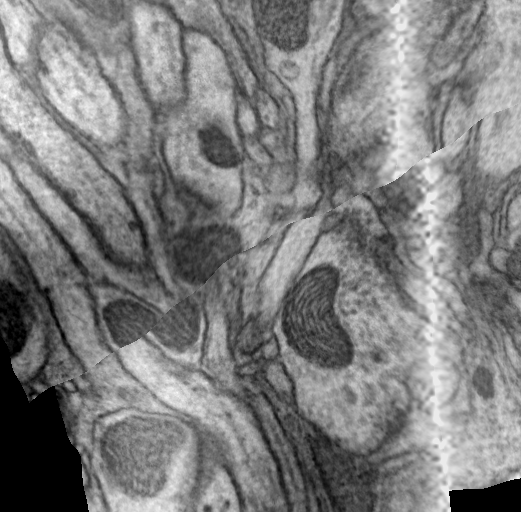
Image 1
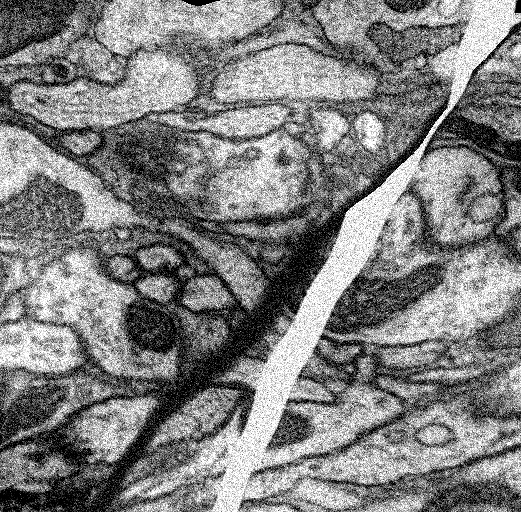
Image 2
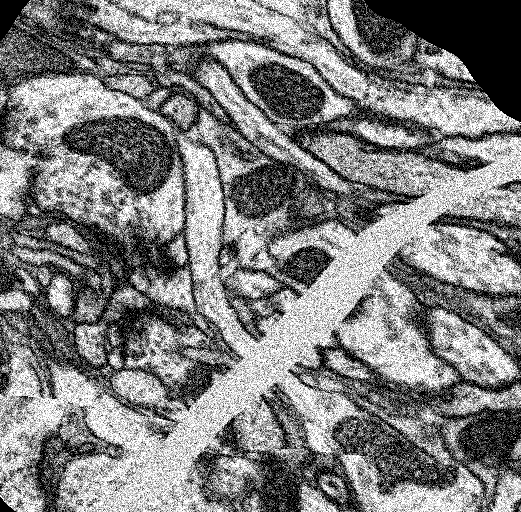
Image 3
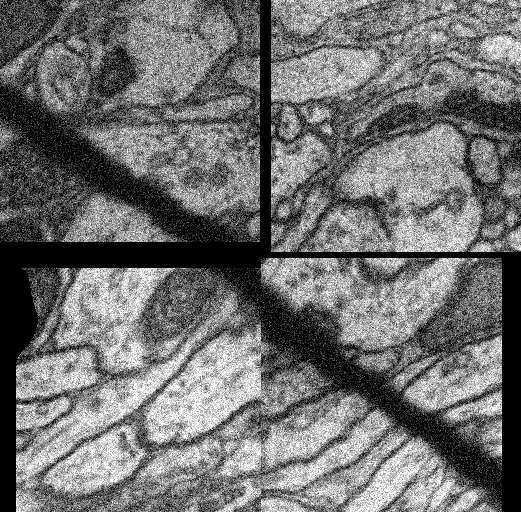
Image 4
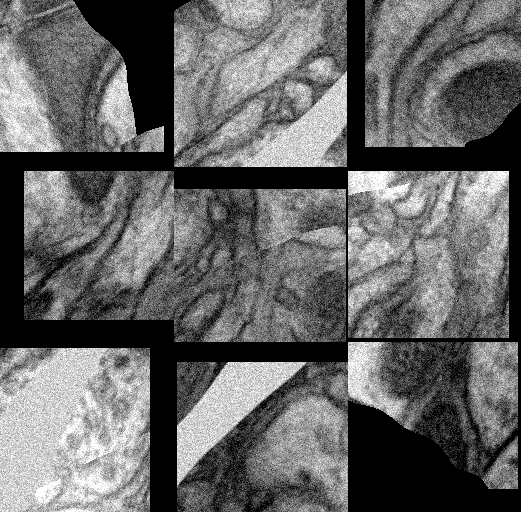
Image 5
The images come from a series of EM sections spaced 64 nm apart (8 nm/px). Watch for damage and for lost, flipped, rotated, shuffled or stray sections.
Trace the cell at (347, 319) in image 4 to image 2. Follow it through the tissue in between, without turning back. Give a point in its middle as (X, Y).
(417, 294)

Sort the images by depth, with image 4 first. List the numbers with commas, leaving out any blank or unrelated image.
4, 5, 2, 3, 1

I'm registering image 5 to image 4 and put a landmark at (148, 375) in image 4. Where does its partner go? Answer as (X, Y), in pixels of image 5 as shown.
(100, 242)

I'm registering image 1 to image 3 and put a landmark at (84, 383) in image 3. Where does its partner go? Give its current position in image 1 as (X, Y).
(478, 176)

